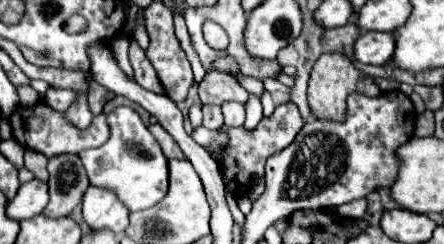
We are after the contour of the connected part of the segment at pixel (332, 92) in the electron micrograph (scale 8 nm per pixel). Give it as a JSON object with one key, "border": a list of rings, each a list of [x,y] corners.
{"border":[[[337,52],[323,54],[313,66],[313,72],[309,78],[309,88],[307,88],[307,102],[309,102],[313,116],[321,118],[321,120],[331,120],[331,122],[343,122],[345,120],[345,98],[351,92],[359,92],[365,96],[381,94],[379,88],[375,86],[373,78],[355,70],[349,58],[345,58],[343,54],[337,54]]]}

